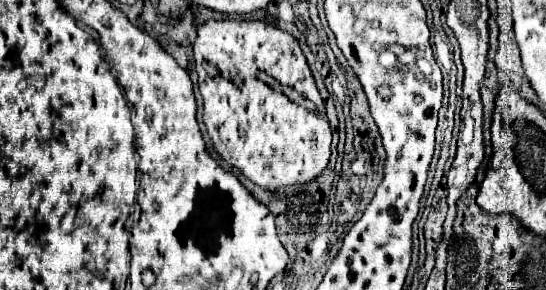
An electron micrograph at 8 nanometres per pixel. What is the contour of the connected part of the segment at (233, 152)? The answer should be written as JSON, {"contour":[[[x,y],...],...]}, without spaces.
{"contour":[[[208,20],[196,30],[194,60],[204,98],[204,124],[216,152],[248,180],[266,190],[312,182],[328,166],[332,132],[298,40],[264,20]]]}

